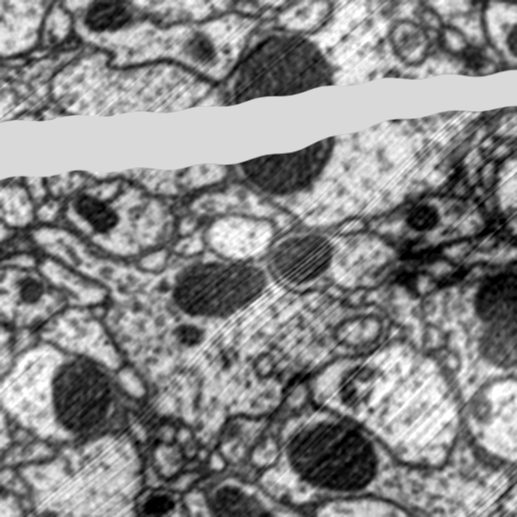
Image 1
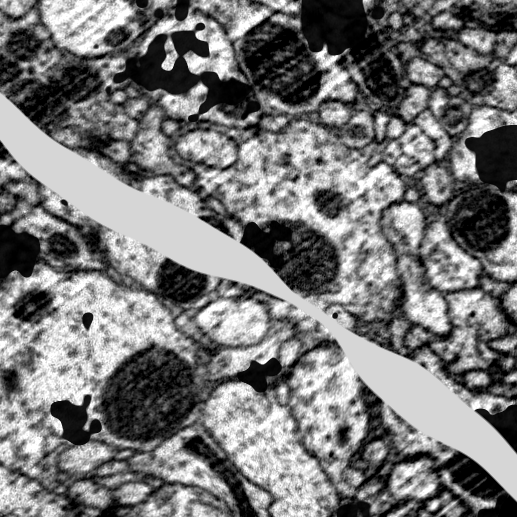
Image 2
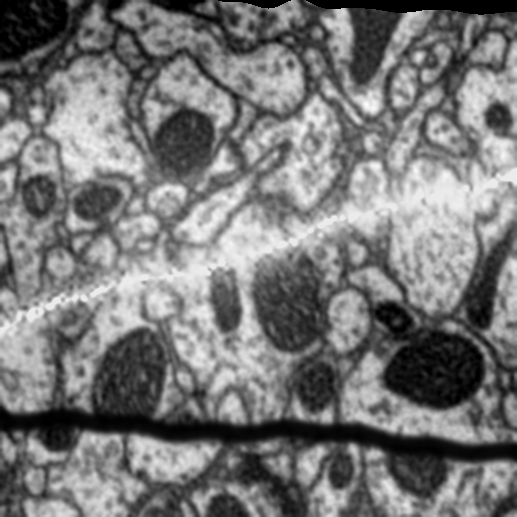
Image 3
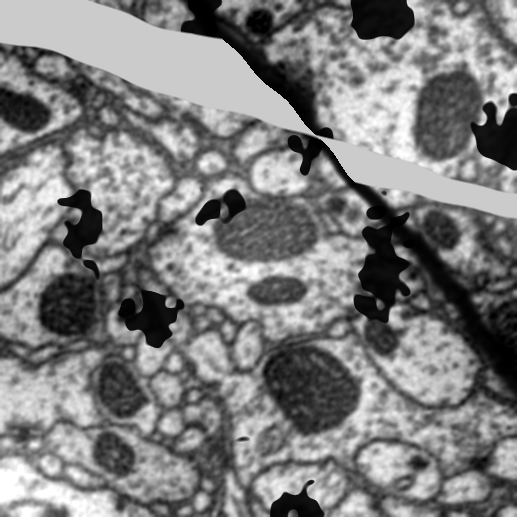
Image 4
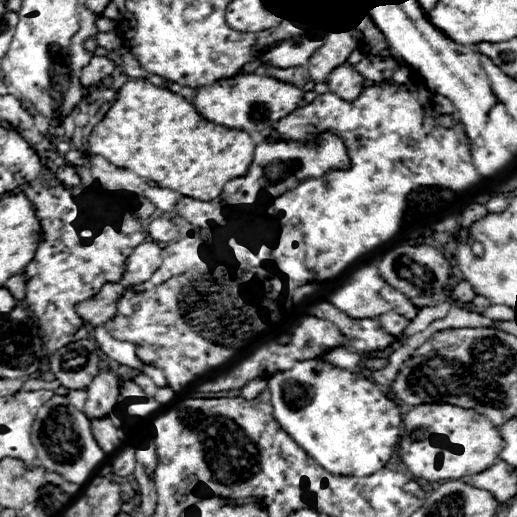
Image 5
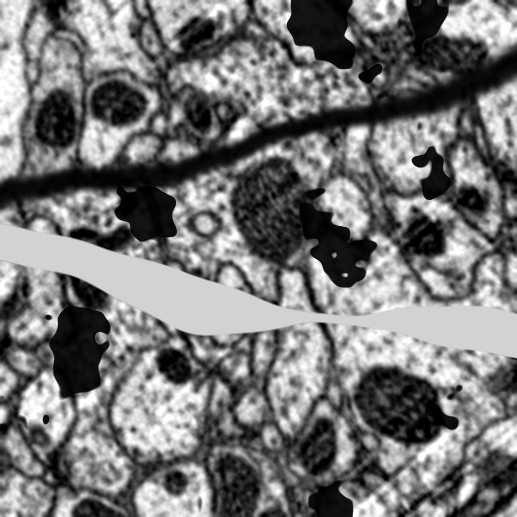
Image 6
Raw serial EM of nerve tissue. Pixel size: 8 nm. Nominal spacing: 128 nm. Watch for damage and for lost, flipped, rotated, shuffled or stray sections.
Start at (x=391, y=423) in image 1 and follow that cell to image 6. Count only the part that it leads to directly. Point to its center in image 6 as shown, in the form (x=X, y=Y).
(x=160, y=412)

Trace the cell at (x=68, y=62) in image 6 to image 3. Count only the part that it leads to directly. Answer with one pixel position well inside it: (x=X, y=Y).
(x=30, y=219)

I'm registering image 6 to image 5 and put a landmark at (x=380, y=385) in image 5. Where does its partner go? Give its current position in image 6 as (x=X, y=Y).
(x=201, y=431)

